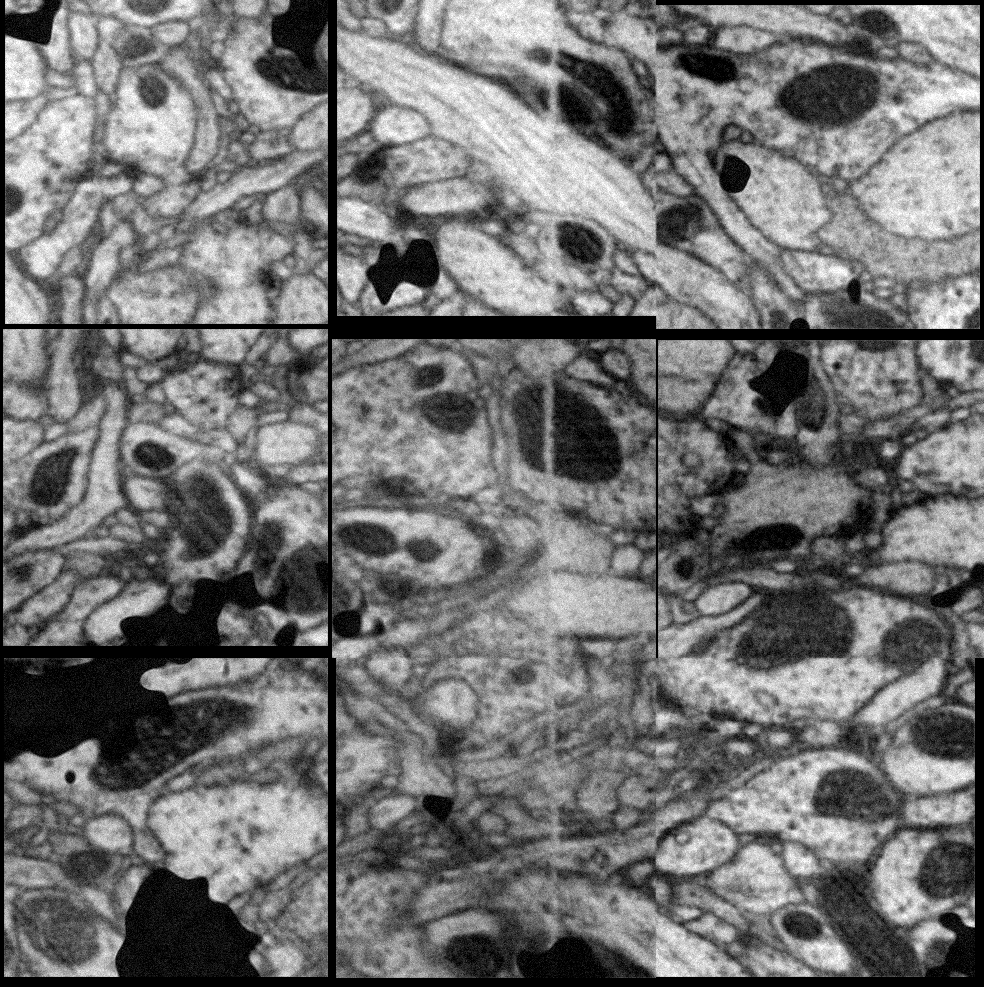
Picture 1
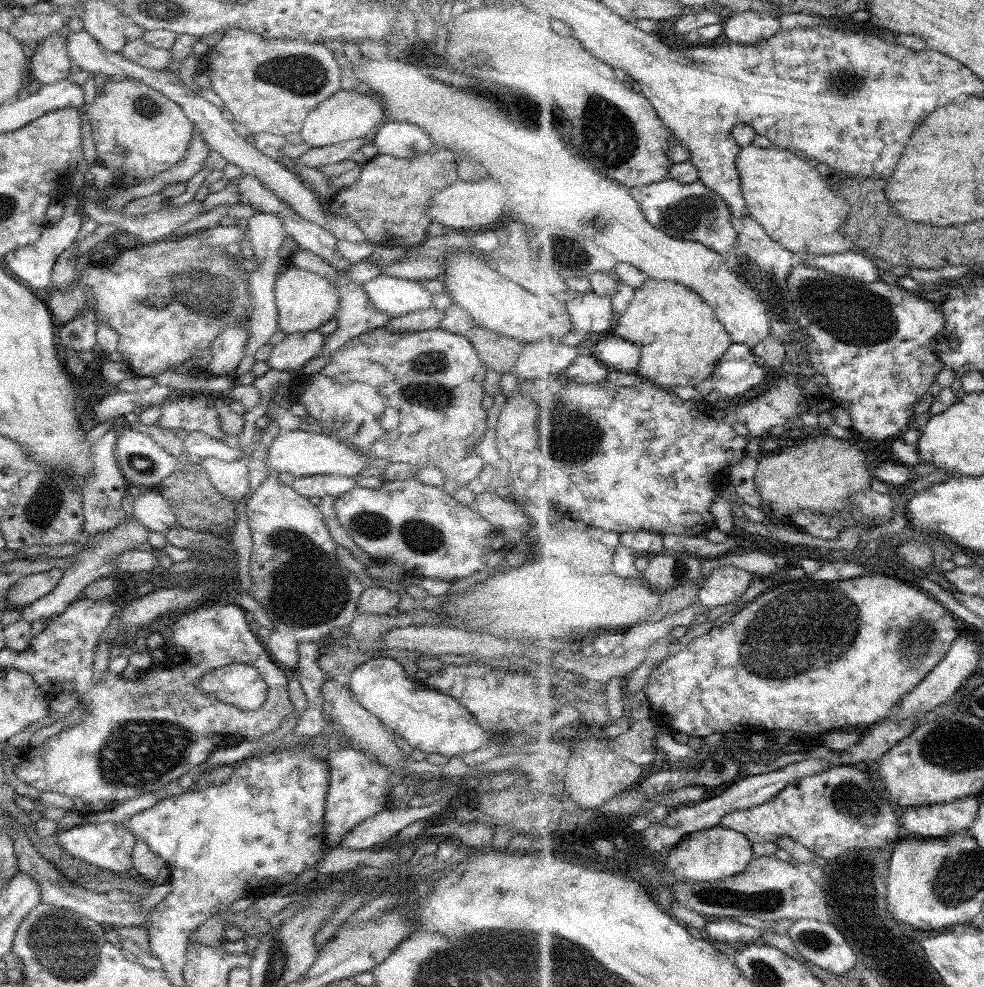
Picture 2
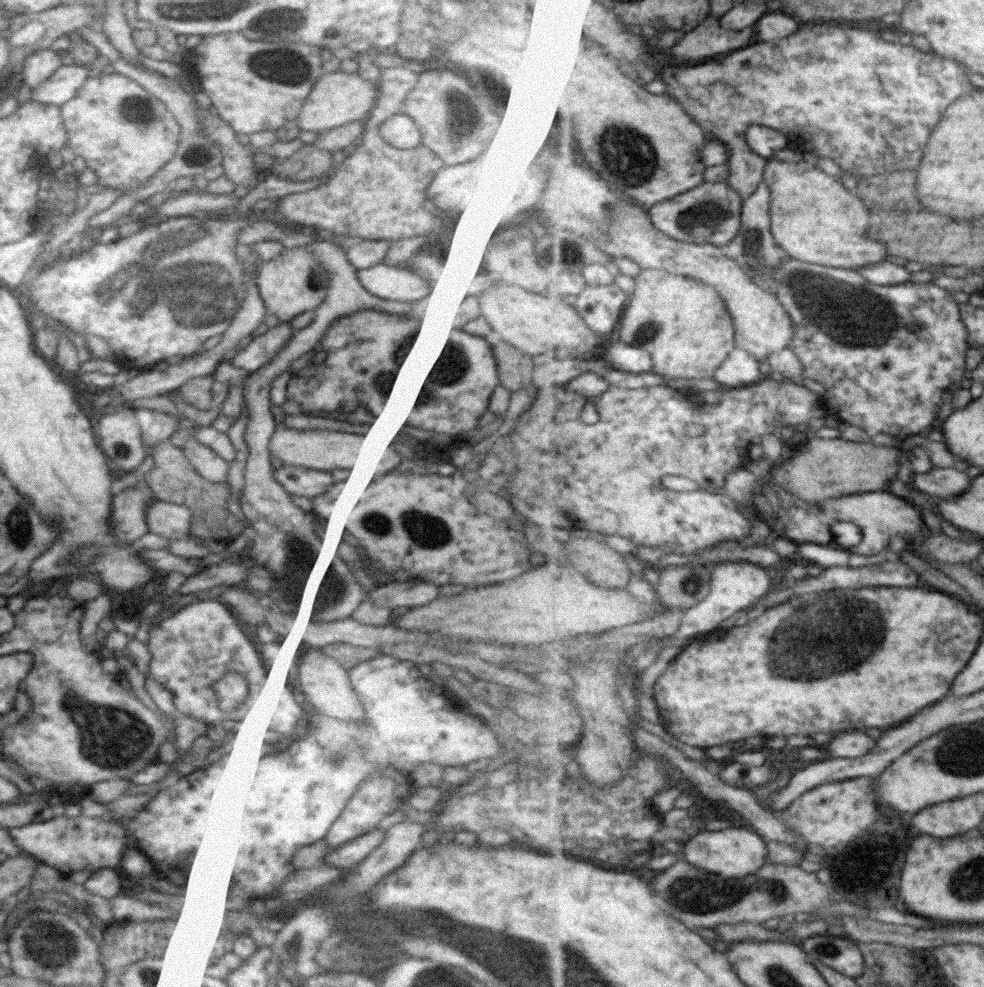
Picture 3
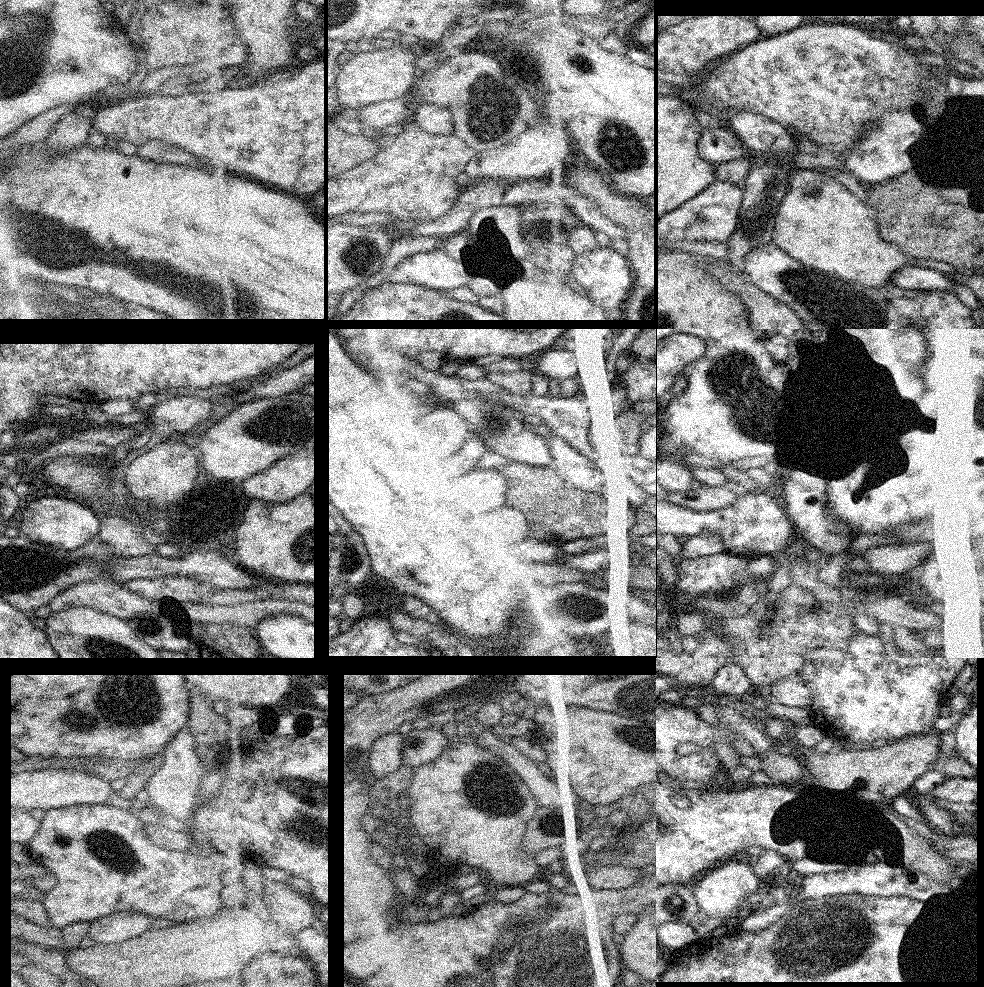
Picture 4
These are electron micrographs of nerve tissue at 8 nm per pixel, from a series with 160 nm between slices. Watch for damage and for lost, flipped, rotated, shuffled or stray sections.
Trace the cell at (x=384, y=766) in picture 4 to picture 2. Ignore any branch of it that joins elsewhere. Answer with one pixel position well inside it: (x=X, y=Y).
(x=49, y=63)

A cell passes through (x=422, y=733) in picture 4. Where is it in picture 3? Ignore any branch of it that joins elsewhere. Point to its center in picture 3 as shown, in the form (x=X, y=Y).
(x=65, y=83)

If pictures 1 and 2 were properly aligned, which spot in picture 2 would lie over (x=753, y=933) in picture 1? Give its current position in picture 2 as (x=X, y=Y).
(x=763, y=944)

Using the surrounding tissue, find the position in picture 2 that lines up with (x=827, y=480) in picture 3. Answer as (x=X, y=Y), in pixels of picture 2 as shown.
(x=814, y=475)

